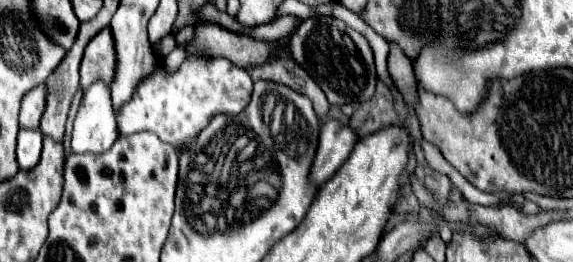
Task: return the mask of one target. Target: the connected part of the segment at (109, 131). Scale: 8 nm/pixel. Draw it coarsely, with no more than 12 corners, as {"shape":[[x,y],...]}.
{"shape":[[92,83],[72,131],[74,153],[118,139],[110,89]]}

